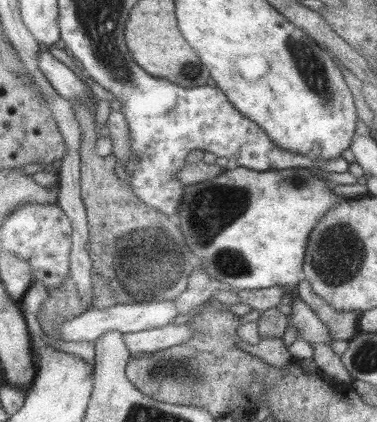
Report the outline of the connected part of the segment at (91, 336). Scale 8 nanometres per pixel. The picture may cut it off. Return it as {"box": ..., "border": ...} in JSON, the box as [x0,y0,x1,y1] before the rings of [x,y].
{"box":[60,299,180,342],"border":[[[174,299],[135,304],[115,304],[109,308],[88,308],[83,314],[60,326],[60,340],[75,342],[80,340],[96,341],[109,331],[123,334],[161,328],[173,322],[180,312]]]}

